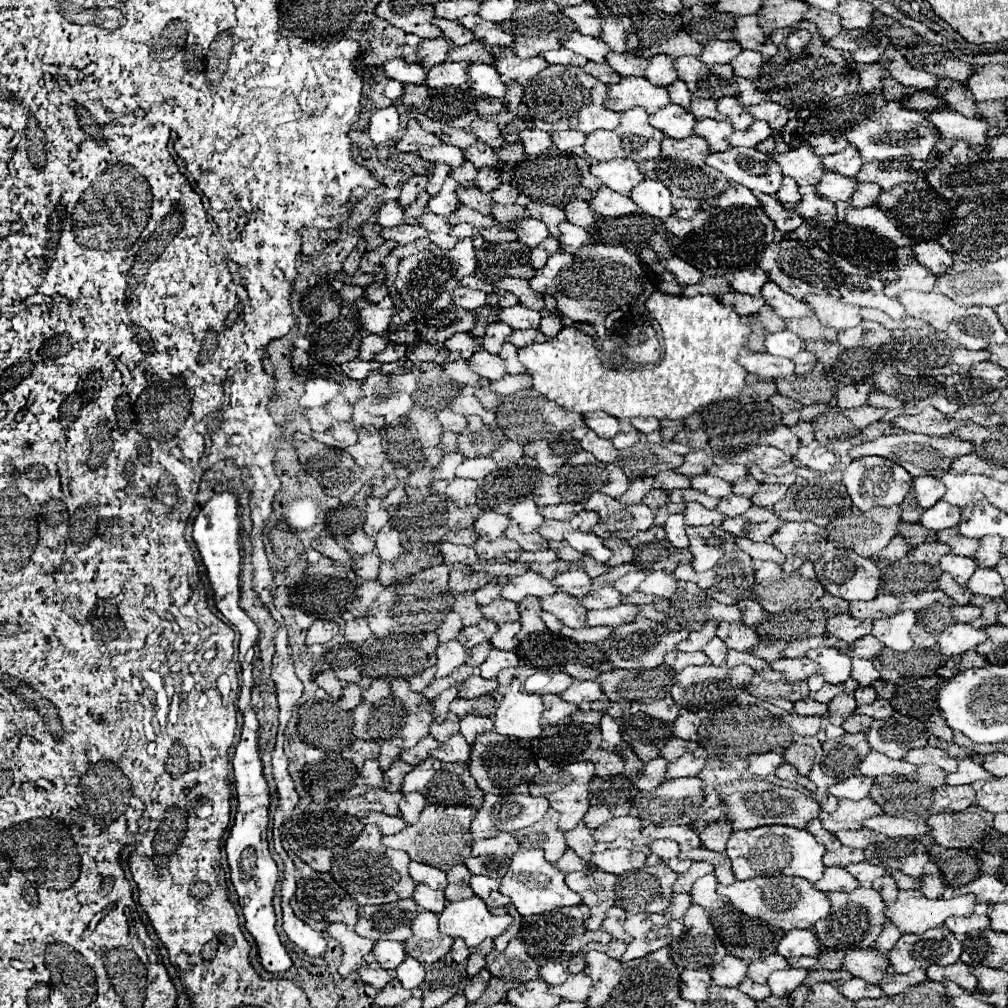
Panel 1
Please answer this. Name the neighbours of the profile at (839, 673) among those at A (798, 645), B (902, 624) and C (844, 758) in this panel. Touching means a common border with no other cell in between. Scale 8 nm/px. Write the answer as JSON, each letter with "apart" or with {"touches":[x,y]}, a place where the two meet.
{"A":{"touches":[809,650]},"B":"apart","C":"apart"}

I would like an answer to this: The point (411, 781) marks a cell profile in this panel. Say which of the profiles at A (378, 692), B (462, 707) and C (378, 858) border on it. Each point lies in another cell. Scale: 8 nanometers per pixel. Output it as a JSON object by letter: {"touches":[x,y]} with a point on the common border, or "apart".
{"A":"apart","B":"apart","C":"apart"}

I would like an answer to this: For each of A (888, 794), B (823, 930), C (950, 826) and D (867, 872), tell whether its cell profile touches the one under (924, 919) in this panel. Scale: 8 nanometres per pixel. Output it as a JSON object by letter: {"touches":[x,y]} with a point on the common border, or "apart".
{"A":"apart","B":{"touches":[884,914]},"C":"apart","D":"apart"}

